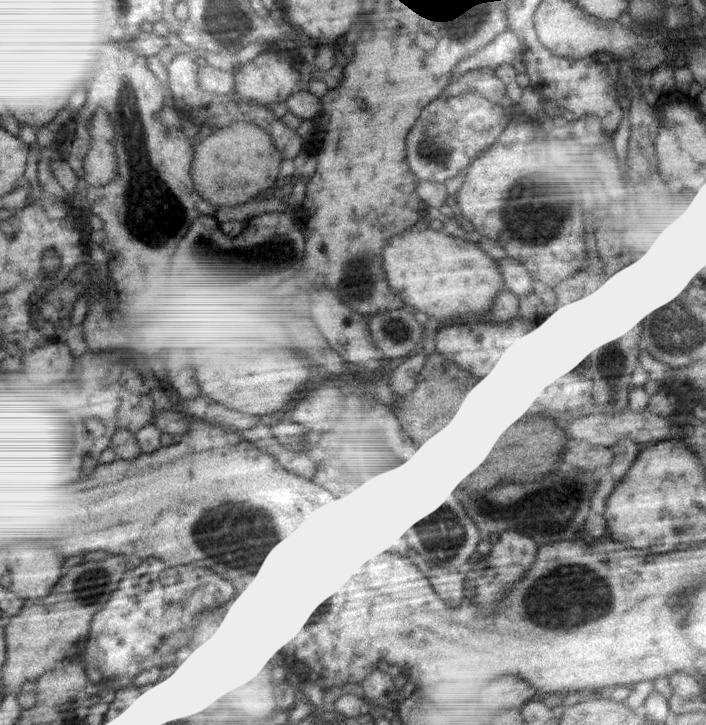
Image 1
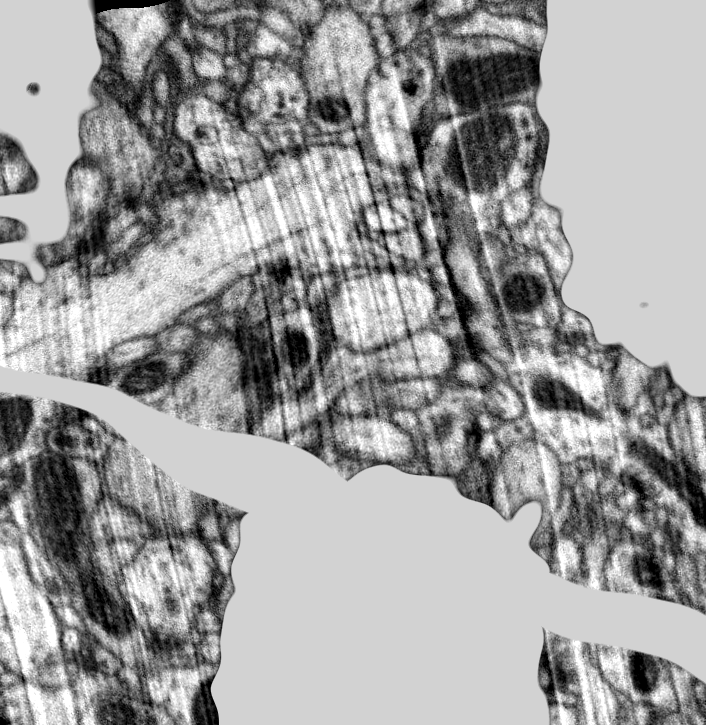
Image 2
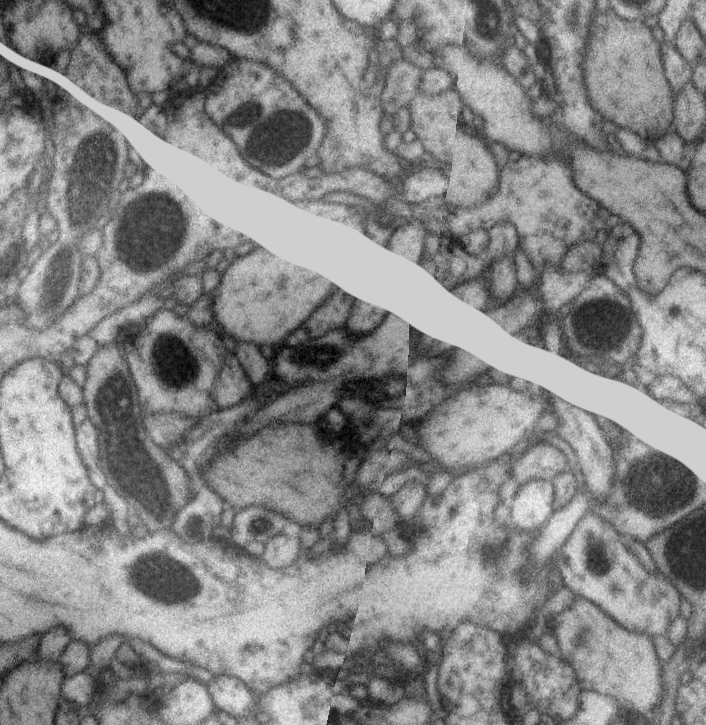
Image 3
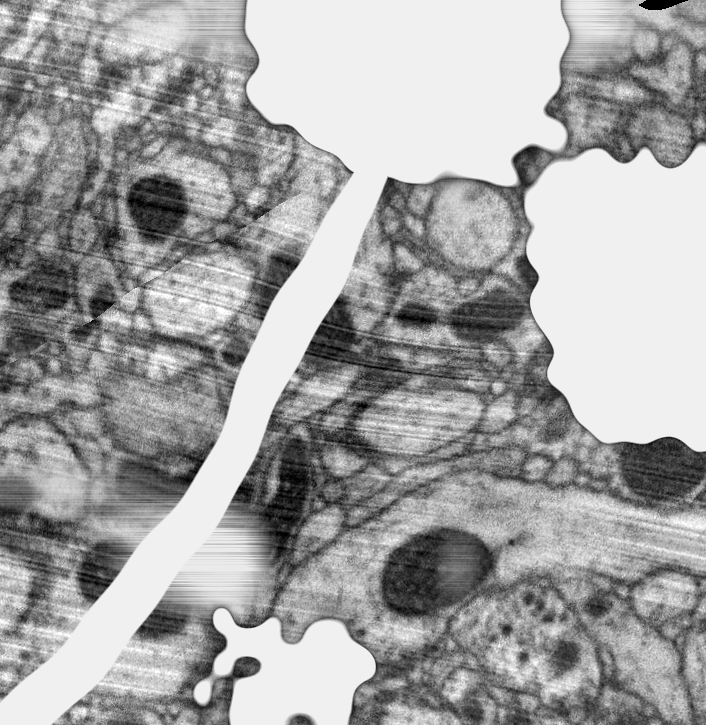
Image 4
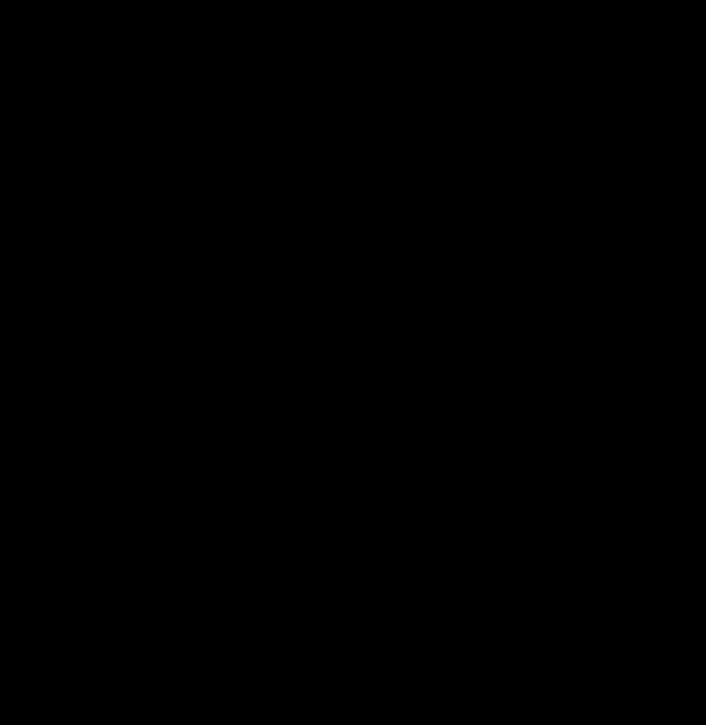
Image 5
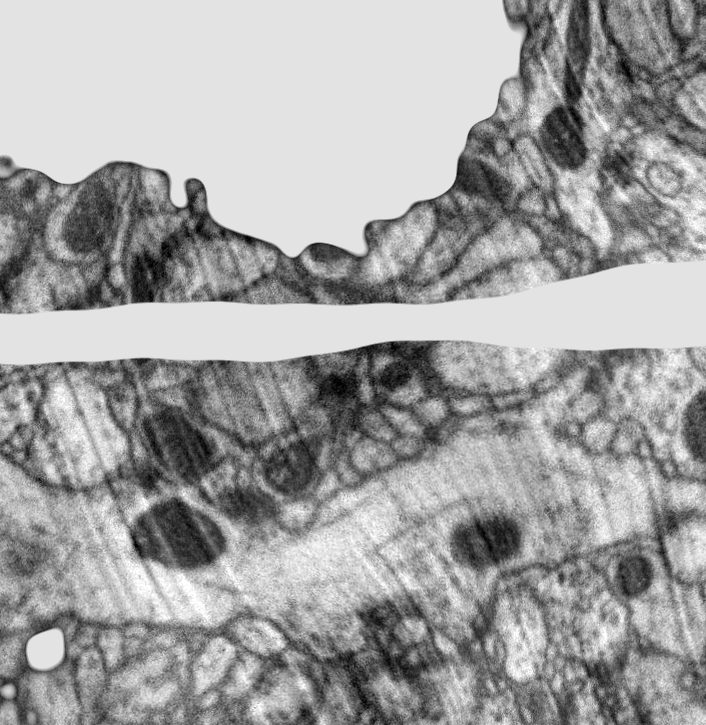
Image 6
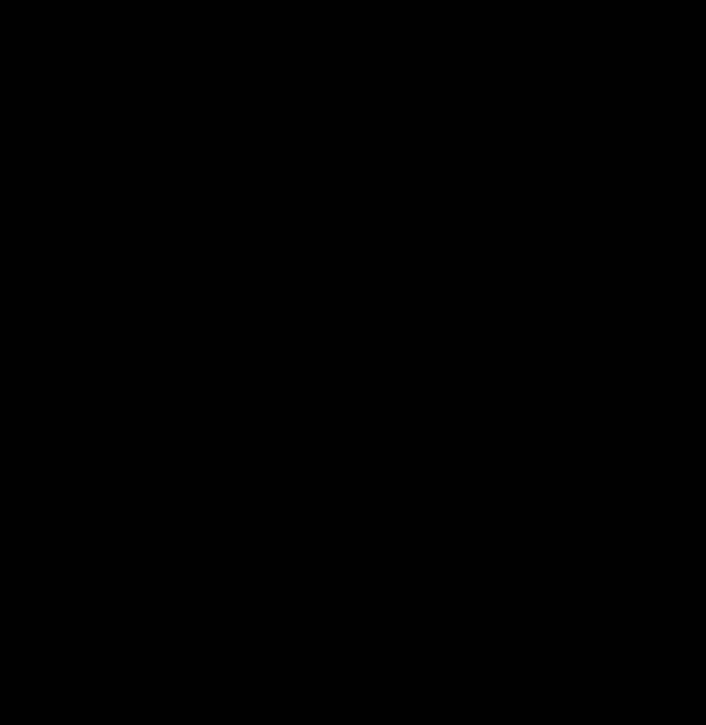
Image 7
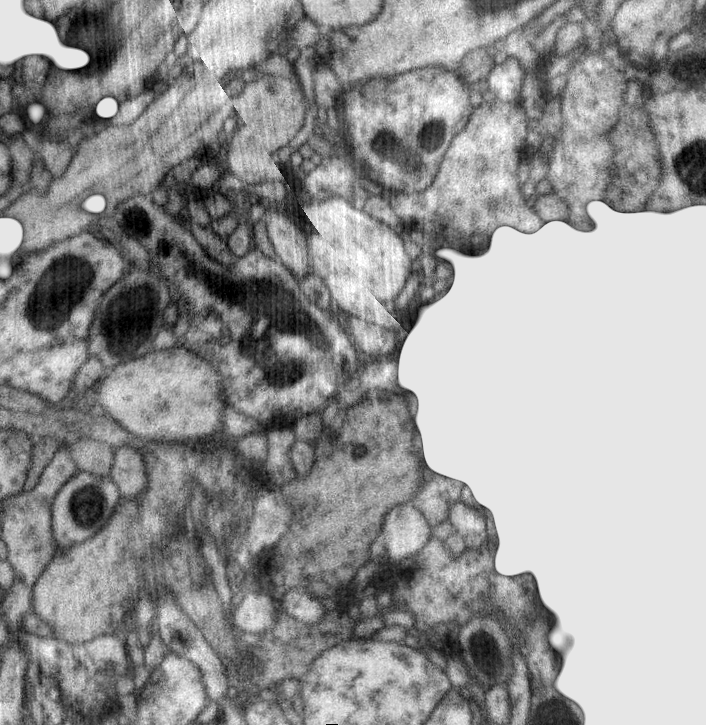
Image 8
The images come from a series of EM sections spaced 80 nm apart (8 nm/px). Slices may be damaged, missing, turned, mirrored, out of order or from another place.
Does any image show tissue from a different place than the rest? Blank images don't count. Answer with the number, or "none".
none

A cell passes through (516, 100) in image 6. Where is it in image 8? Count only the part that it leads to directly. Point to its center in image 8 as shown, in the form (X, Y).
(270, 112)

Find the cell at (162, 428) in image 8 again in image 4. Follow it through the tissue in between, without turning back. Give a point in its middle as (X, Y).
(407, 422)

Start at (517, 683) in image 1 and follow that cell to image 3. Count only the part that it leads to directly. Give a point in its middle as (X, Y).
(230, 694)

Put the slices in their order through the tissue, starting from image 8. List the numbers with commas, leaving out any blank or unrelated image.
8, 3, 2, 6, 1, 4

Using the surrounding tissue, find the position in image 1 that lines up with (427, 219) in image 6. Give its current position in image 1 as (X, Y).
(308, 291)

